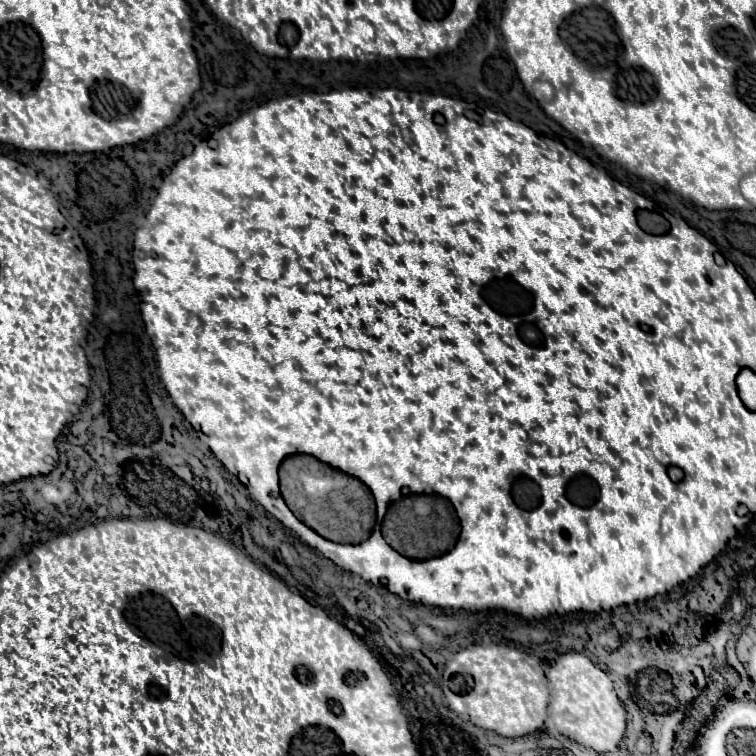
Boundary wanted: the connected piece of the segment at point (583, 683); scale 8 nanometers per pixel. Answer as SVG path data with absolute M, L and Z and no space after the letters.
M566 652L546 670L550 686L550 716L556 730L600 754L612 752L618 748L624 730L626 730L626 710L620 704L620 698L614 690L614 682L592 664L590 658L578 652Z

